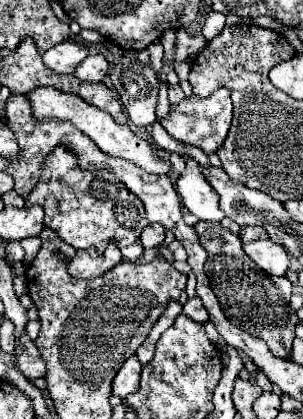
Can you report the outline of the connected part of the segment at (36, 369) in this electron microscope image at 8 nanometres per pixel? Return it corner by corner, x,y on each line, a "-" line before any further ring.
22,332
22,336
20,336
20,348
22,348
22,352
16,354
16,368
18,368
28,380
34,380
34,378
44,376
44,374
46,374
44,360
42,360
40,352
36,350
34,342
28,338
26,332

